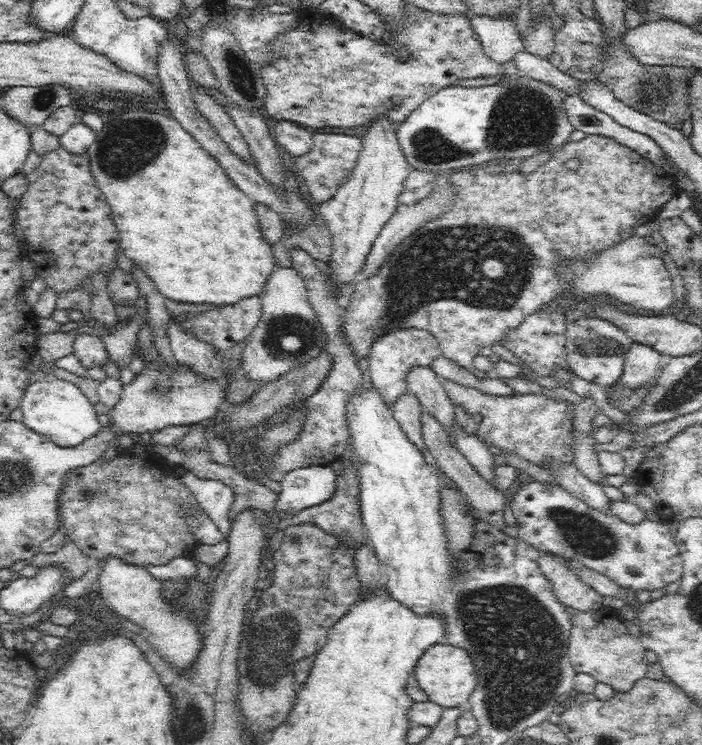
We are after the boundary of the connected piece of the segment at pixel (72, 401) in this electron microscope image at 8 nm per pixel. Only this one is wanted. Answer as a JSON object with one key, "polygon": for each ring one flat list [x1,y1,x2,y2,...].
{"polygon":[[57,373,56,378,43,377,29,384,22,396,21,409,23,423,37,432,46,435,60,447,75,447,86,438,100,432,100,422,96,419,94,405,86,398,81,385,74,378]]}

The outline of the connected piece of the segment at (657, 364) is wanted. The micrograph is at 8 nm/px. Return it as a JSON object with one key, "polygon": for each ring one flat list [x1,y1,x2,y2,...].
{"polygon":[[633,342,629,349,618,384,630,390,650,385,660,374,665,357,646,344]]}

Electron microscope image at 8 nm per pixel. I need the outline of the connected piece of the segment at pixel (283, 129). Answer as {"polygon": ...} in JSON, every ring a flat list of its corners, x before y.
{"polygon":[[278,121,272,135,278,147,292,158,304,156,313,146,313,134,309,129,291,121]]}

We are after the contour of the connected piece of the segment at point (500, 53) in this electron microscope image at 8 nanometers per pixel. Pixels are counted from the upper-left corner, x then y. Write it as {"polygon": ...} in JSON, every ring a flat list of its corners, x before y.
{"polygon":[[469,12,468,17,484,53,497,63,511,60,525,50,514,15,492,17]]}

